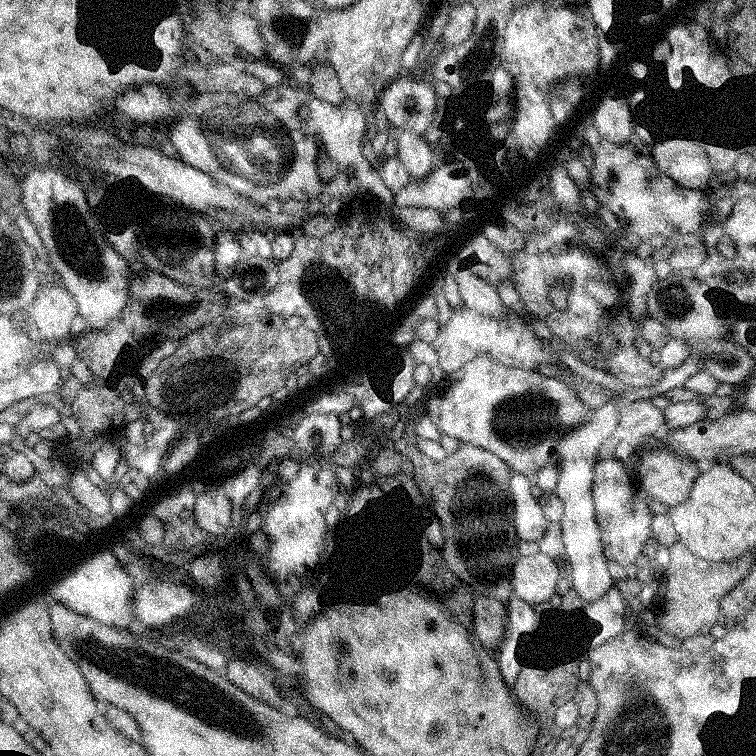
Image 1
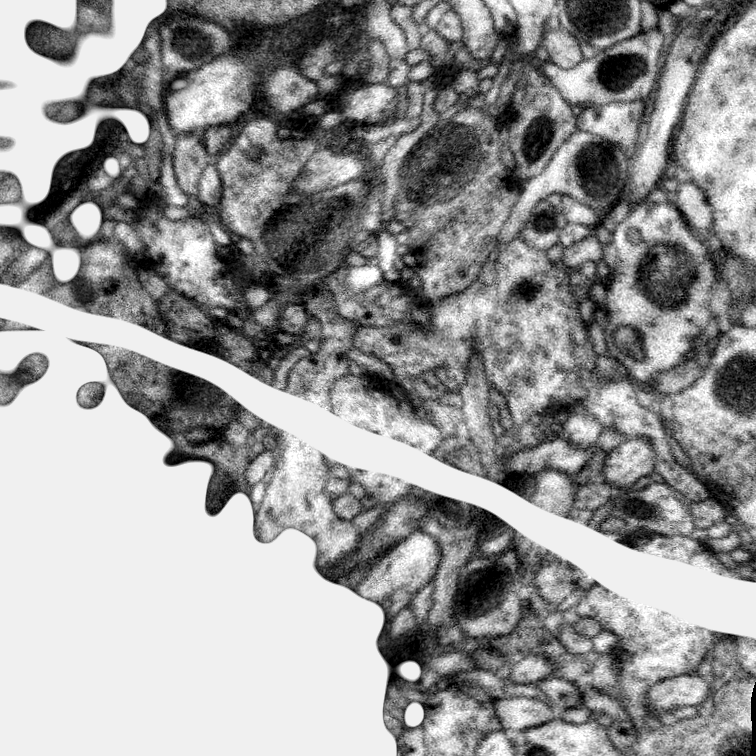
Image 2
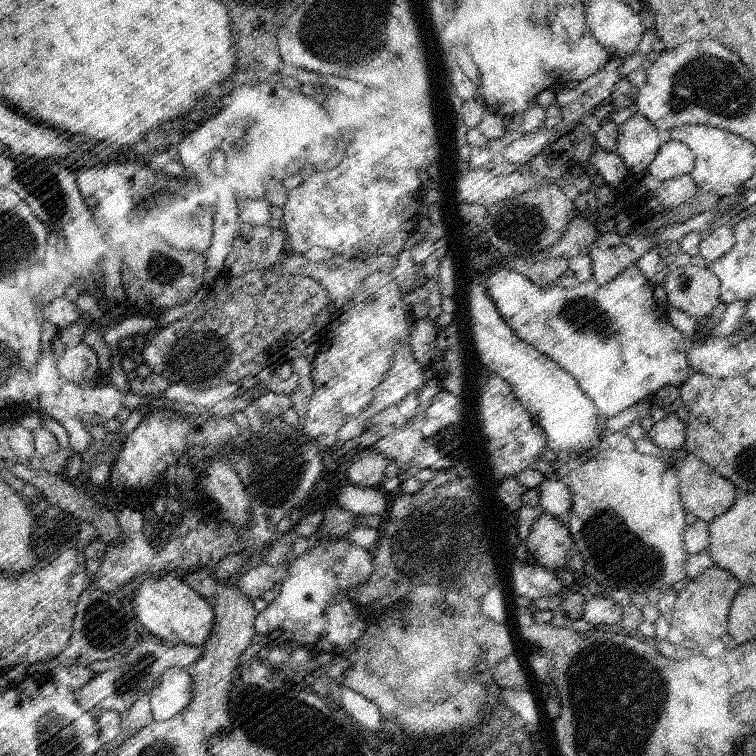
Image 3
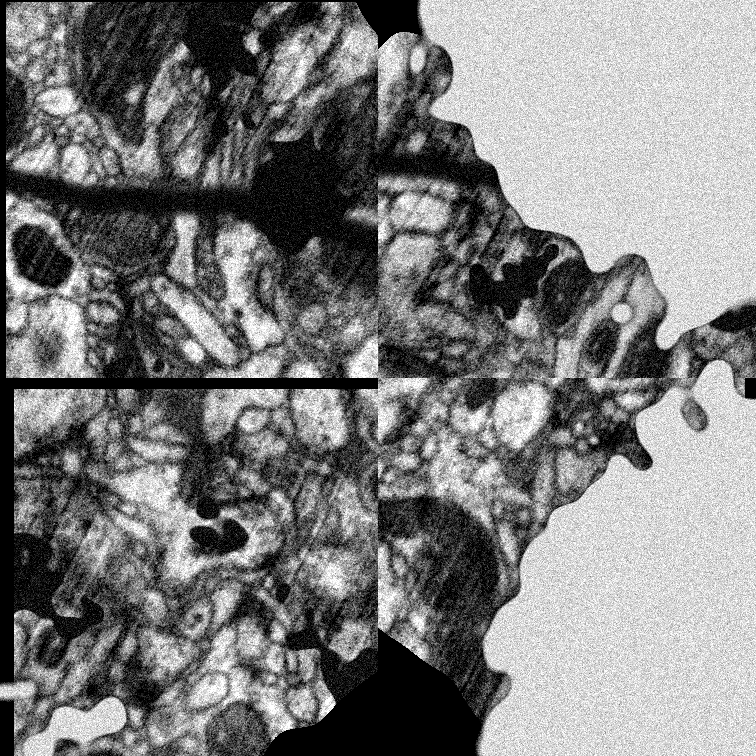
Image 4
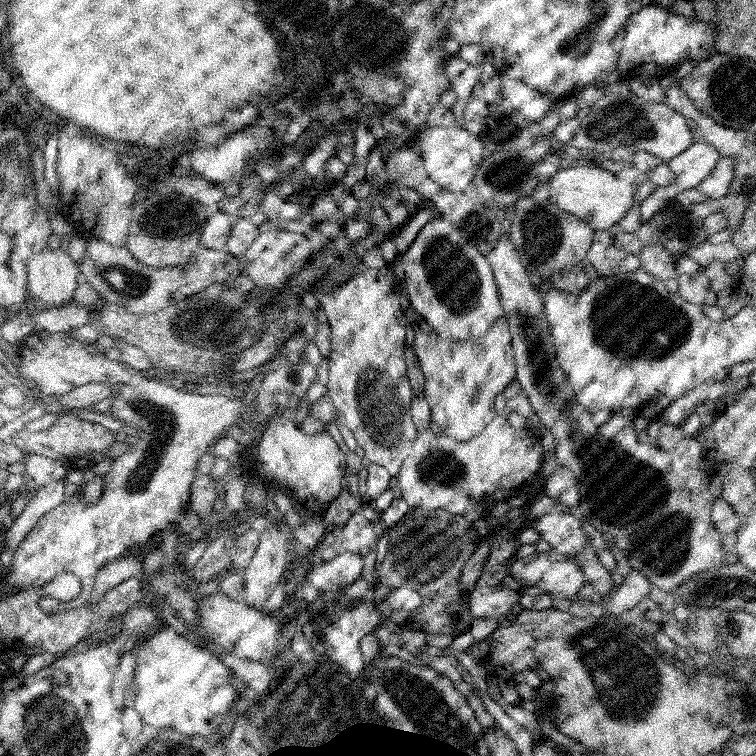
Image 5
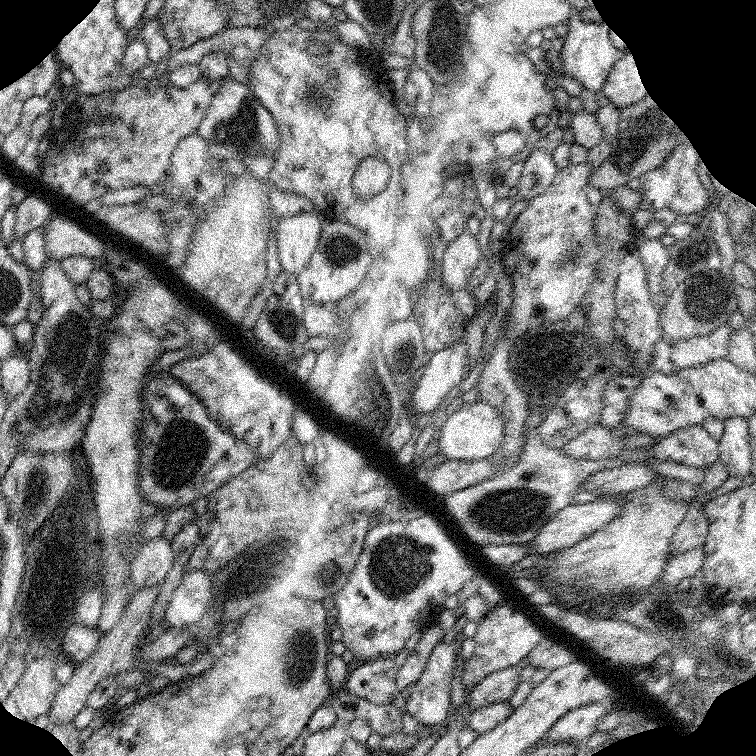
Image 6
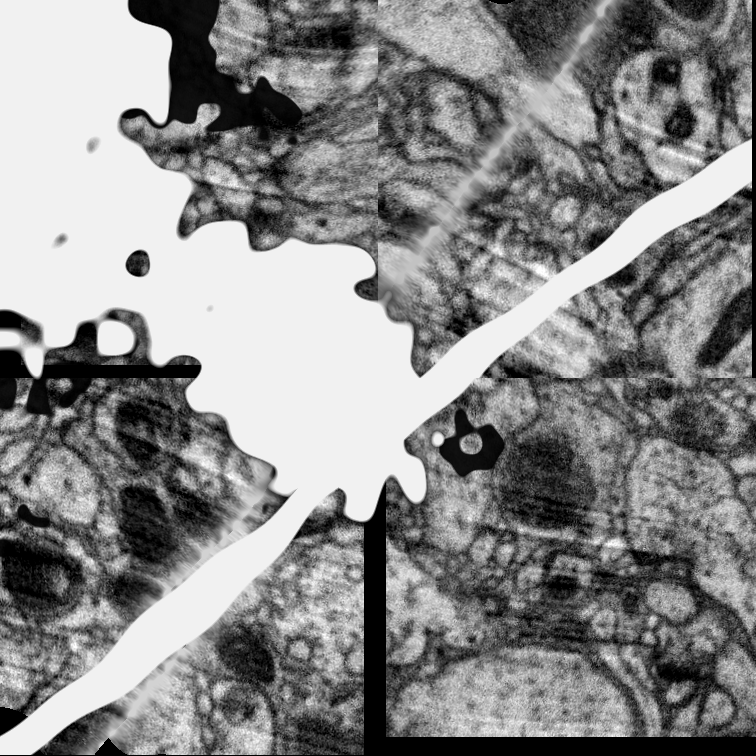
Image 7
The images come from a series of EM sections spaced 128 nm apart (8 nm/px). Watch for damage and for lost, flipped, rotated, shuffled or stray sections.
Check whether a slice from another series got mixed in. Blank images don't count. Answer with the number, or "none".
6

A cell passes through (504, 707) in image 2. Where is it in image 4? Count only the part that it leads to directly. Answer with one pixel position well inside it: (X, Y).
(411, 323)

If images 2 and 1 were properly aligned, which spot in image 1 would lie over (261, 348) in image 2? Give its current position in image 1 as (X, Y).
(355, 467)

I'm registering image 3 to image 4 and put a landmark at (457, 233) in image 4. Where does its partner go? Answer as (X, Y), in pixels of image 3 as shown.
(634, 175)

